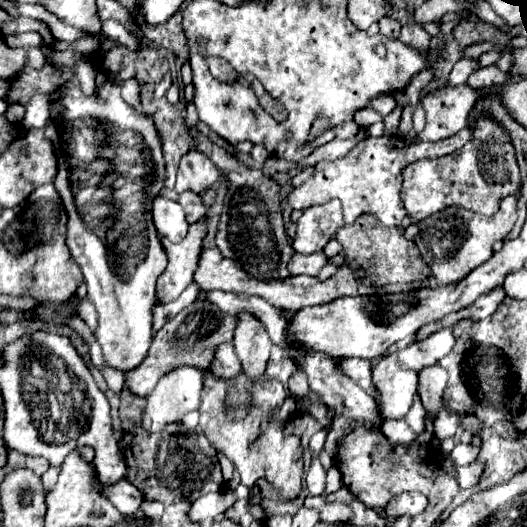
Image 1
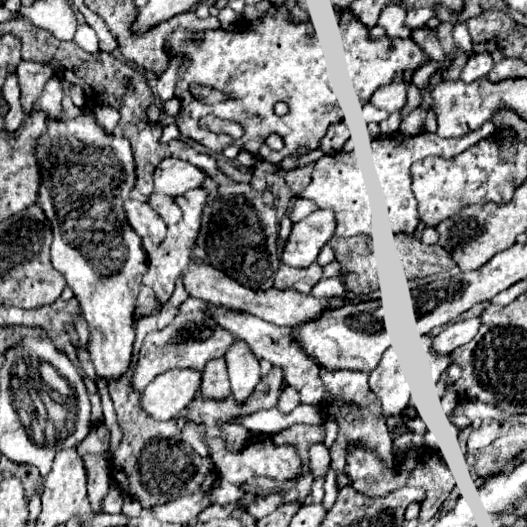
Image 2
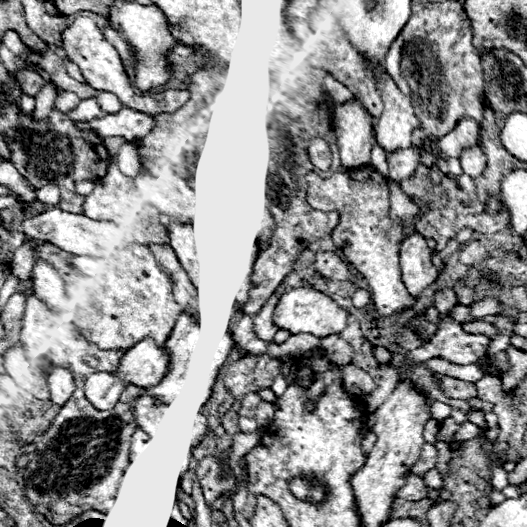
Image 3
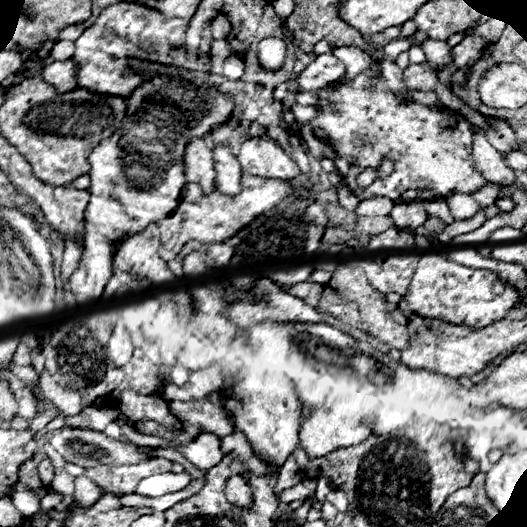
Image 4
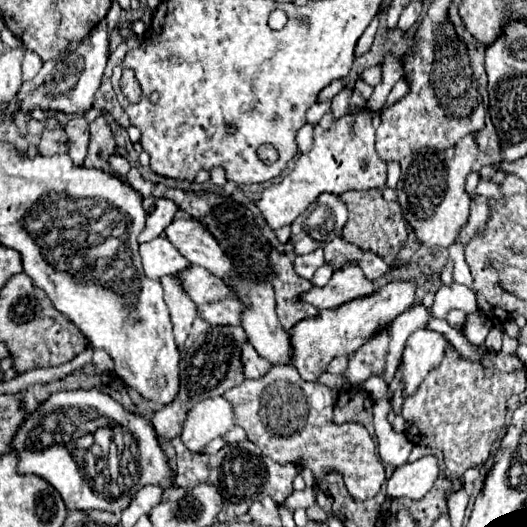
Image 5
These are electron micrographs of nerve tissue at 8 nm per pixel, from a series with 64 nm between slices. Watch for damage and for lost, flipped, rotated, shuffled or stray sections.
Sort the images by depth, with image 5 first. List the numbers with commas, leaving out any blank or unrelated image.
5, 1, 2, 4, 3

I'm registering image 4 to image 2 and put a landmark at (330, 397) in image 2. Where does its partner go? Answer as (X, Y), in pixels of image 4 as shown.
(251, 401)

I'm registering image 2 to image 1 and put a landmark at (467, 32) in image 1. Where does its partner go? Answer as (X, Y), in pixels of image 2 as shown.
(484, 26)

